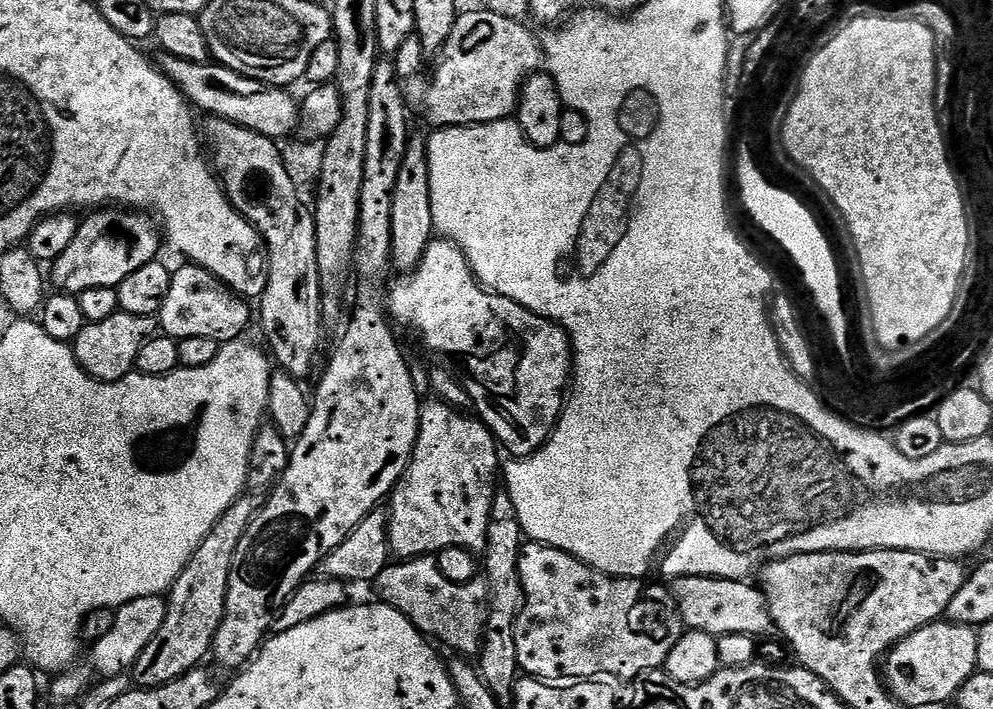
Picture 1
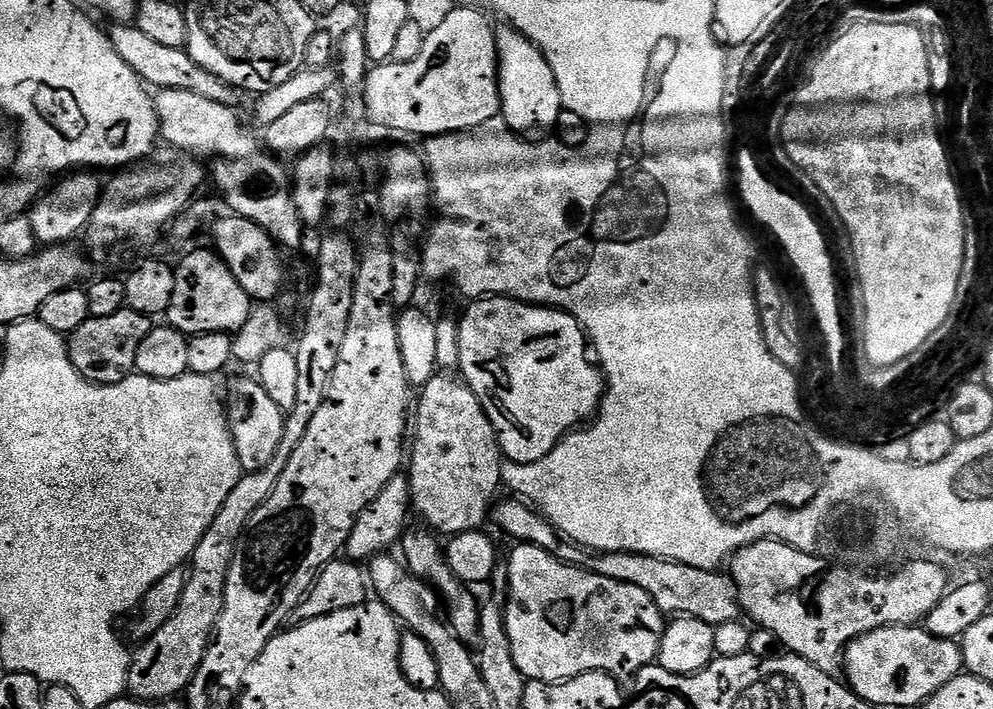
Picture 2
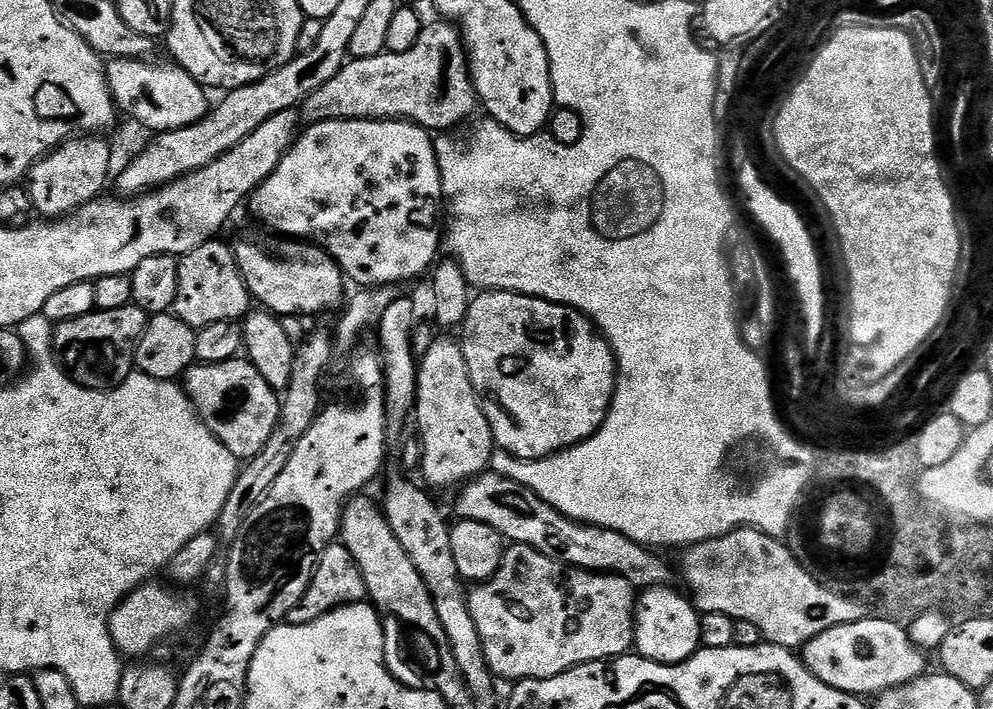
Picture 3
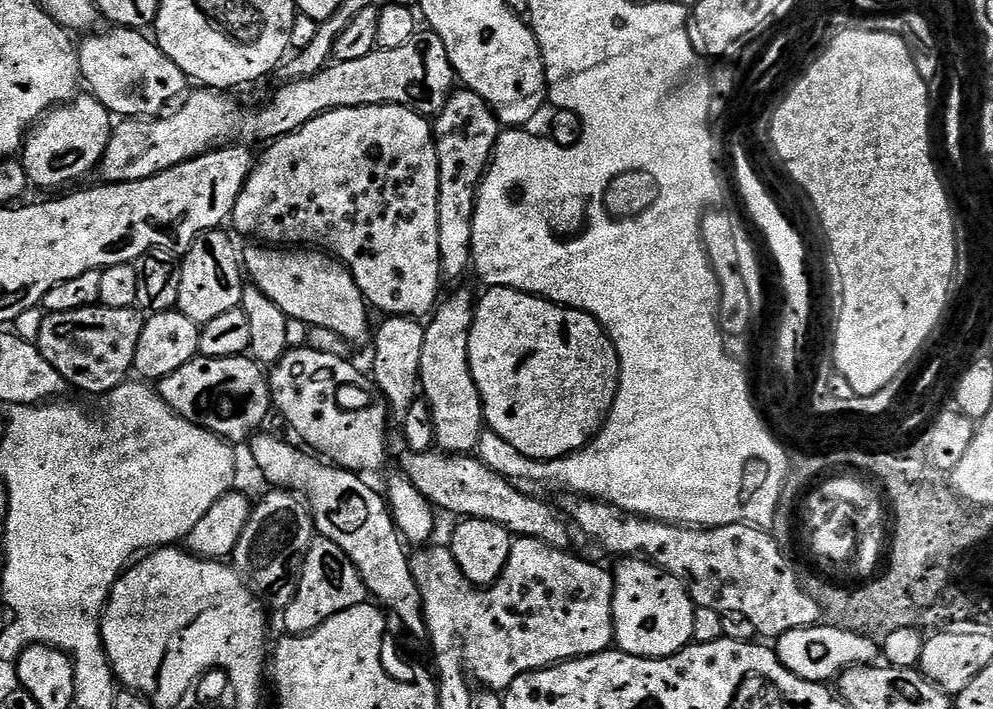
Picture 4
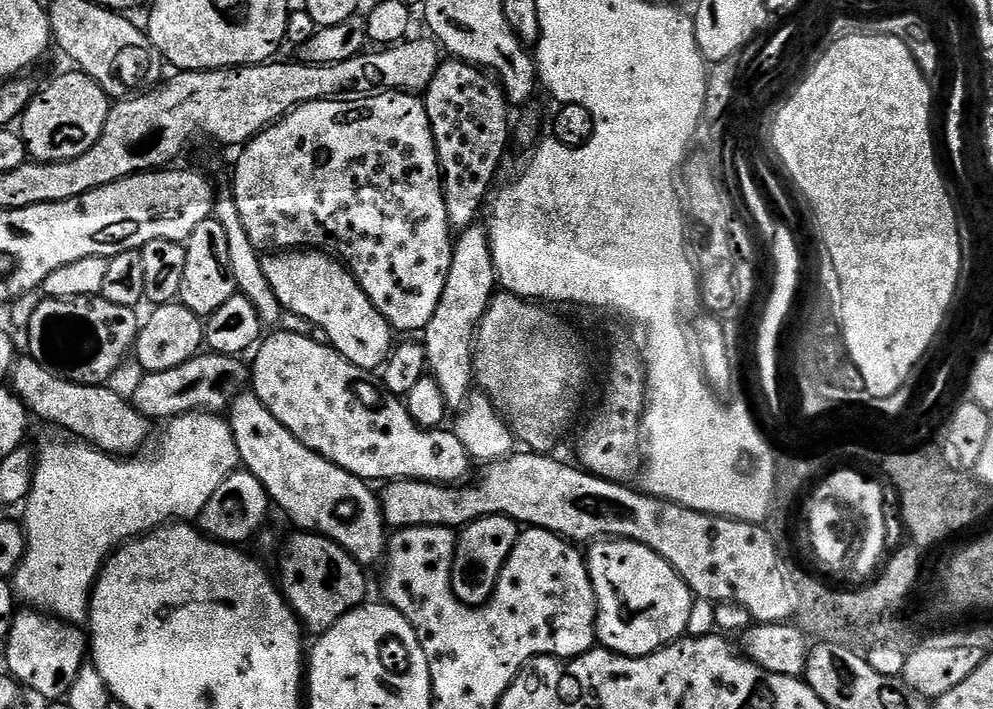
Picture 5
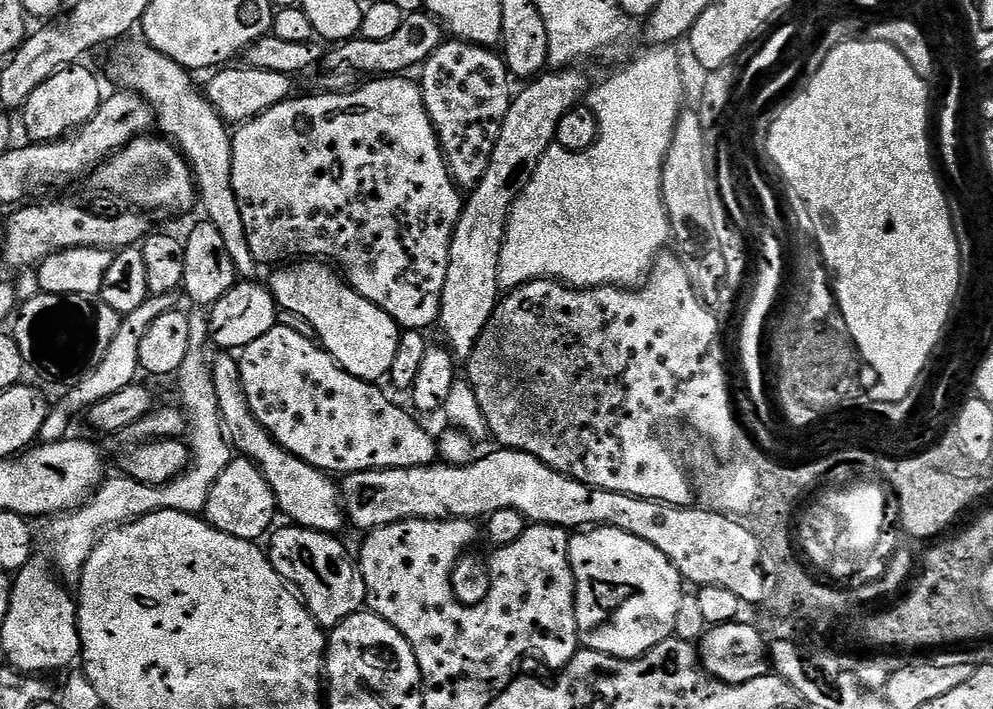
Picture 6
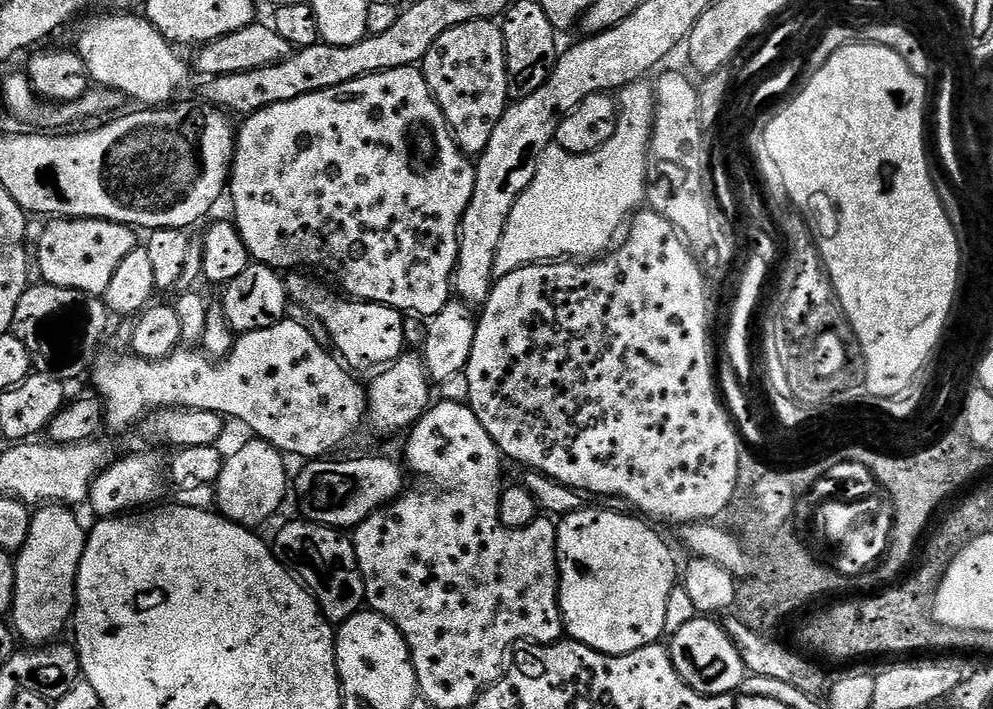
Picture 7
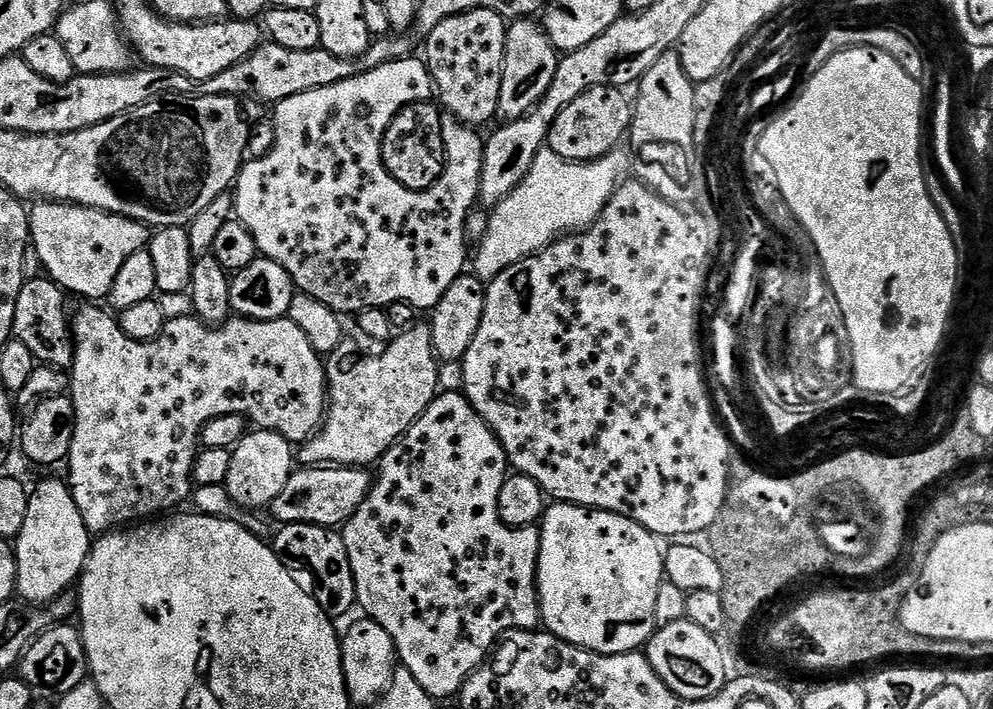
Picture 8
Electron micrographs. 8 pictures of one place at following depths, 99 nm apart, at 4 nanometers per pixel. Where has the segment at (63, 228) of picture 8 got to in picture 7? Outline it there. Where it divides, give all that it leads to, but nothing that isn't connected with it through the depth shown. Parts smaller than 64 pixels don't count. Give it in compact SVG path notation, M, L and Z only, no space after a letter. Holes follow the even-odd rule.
M52 218L45 224L48 225L40 236L36 252L34 248L35 263L36 260L40 263L39 279L45 284L85 292L87 296L103 297L122 258L138 247L137 233L127 224L83 218Z

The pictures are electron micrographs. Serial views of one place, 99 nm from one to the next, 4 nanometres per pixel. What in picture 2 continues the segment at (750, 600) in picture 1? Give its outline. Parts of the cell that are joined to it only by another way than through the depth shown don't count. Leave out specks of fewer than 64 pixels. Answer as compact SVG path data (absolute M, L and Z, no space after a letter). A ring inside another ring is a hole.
M519 498L508 499L512 500L502 501L501 499L491 509L490 520L491 522L493 520L506 535L513 536L513 541L538 546L552 553L563 564L575 564L578 568L588 568L590 564L591 571L602 574L606 578L614 578L614 582L630 582L630 586L638 586L646 590L646 594L654 598L656 605L665 614L689 616L713 626L741 619L740 601L734 595L733 585L725 575L724 577L721 575L721 571L690 566L673 560L663 560L657 556L647 556L637 552L596 554L591 557L593 559L591 564L588 562L589 553L579 544L565 542L560 533L553 528L552 523L544 519L531 503Z

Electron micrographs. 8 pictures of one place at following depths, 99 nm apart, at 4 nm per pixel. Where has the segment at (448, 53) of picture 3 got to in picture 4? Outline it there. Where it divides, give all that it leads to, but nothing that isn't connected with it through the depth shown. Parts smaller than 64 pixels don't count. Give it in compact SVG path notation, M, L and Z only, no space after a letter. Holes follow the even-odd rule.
M420 30L414 38L410 38L410 42L406 42L406 46L398 46L398 50L381 48L366 54L366 58L354 58L354 62L336 60L329 63L328 67L323 68L318 74L301 80L285 79L283 83L284 85L261 108L243 108L232 97L235 95L224 90L196 90L200 92L192 90L187 93L186 99L179 105L181 108L177 112L169 111L155 118L121 119L113 127L112 137L98 165L101 181L109 184L138 182L157 176L160 172L192 160L195 156L211 152L213 148L232 146L240 141L252 142L248 140L264 140L263 142L278 140L286 134L297 132L299 128L306 126L306 122L339 108L371 104L401 104L412 108L425 118L435 118L442 110L442 106L446 106L457 79L450 58L446 54L446 46L442 46L442 38L438 38L438 34L434 34L431 30Z

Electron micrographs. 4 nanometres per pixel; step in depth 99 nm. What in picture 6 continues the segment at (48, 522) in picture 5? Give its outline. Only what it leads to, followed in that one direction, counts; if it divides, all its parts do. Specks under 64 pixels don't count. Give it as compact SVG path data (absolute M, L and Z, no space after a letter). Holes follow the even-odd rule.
M202 308L193 309L189 313L190 350L186 350L185 361L176 373L176 378L182 384L181 405L189 423L188 440L191 456L188 469L169 484L159 486L140 484L131 476L117 474L113 480L112 477L105 479L104 483L97 487L90 502L75 510L59 513L51 521L53 524L48 536L52 539L52 552L56 555L55 563L61 573L80 573L84 569L85 562L90 558L96 541L115 525L126 524L130 520L136 520L140 516L163 508L193 514L203 513L214 482L234 458L234 449L226 435L224 422L218 410L218 396L214 390L211 361L204 350L211 339L208 318L209 313Z

